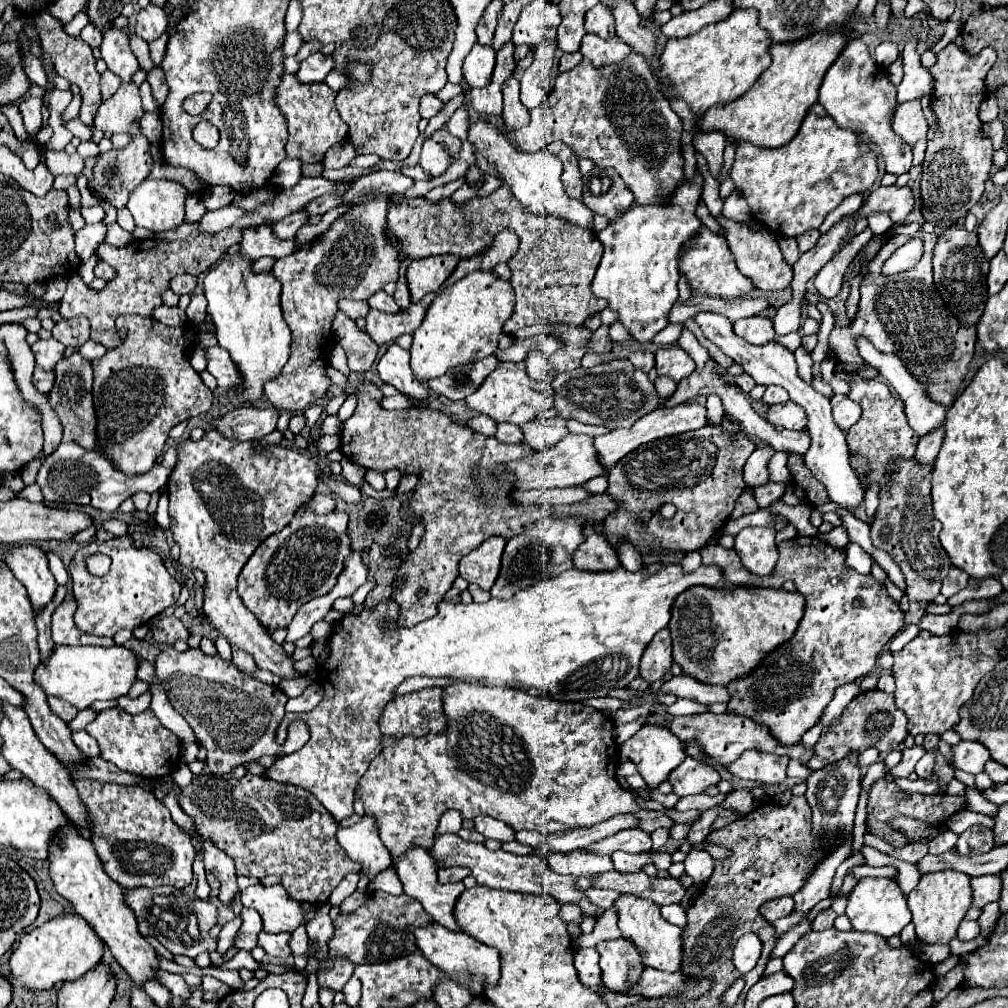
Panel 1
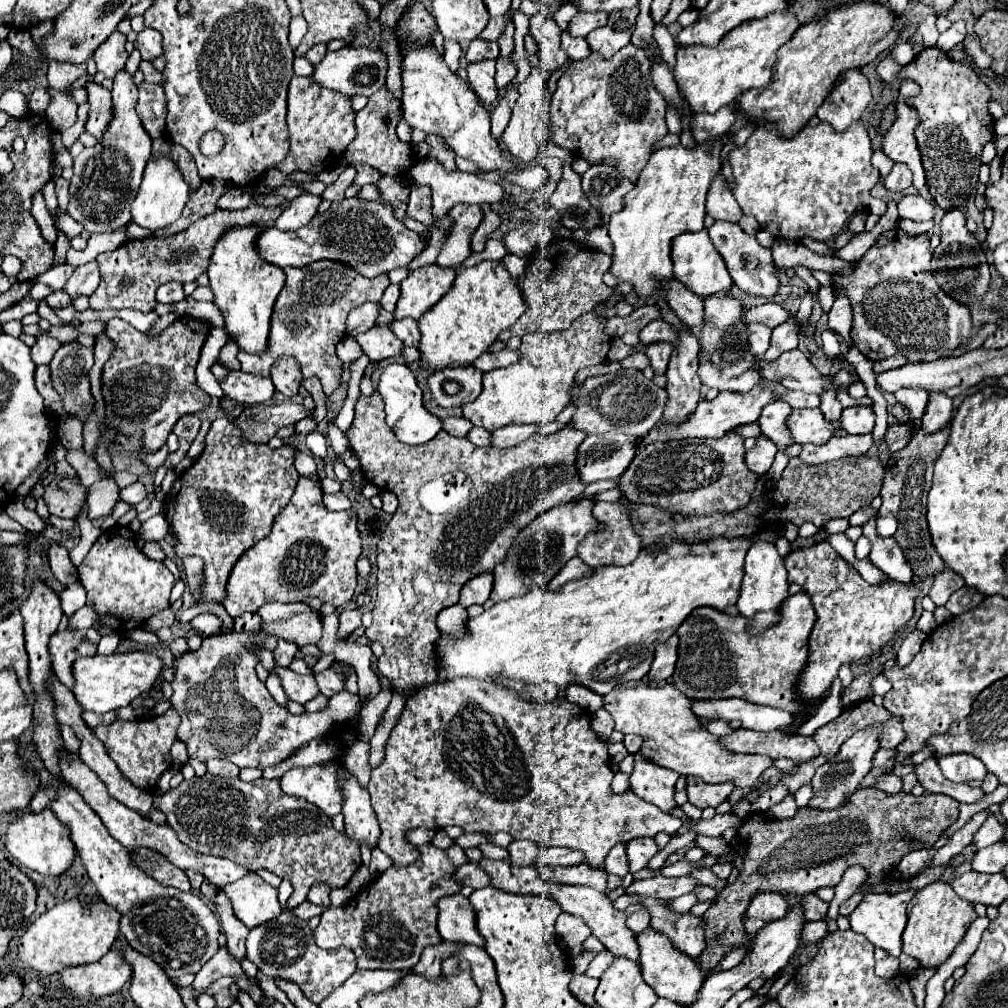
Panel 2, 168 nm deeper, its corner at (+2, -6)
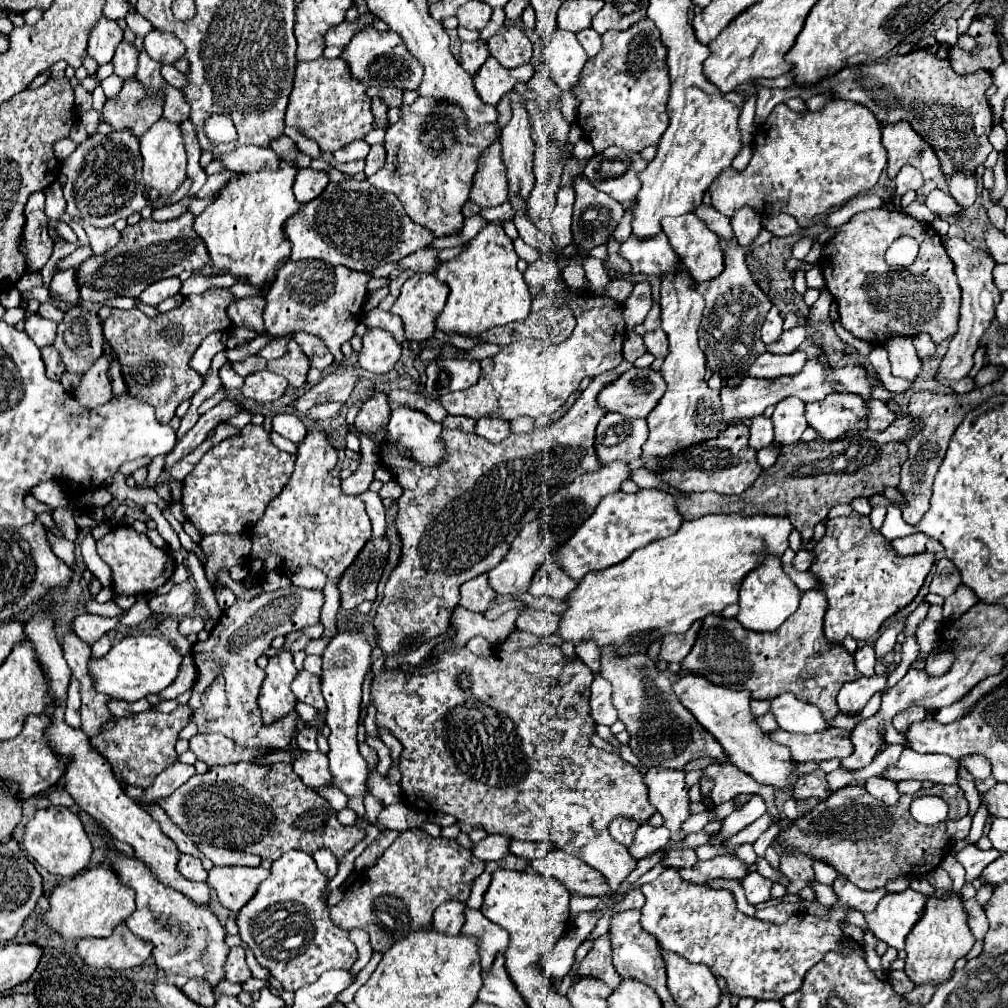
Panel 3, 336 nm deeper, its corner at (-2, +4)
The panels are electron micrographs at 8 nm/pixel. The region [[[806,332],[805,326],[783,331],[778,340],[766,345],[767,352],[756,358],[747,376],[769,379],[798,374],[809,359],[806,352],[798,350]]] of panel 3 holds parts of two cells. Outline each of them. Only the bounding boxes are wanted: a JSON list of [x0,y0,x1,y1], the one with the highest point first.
[[766,326,806,355],[747,349,808,379]]

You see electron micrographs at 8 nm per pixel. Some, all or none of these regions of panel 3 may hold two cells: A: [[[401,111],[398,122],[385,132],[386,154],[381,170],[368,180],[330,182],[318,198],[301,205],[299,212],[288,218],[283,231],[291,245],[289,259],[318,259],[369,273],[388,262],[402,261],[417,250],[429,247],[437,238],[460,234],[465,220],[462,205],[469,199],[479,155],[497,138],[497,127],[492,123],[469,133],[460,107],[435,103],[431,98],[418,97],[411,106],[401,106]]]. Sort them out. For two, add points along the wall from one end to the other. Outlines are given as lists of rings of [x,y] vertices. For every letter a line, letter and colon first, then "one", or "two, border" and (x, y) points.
A: two, border (367, 181), (379, 189), (392, 192), (407, 215), (417, 224), (428, 228), (437, 237)

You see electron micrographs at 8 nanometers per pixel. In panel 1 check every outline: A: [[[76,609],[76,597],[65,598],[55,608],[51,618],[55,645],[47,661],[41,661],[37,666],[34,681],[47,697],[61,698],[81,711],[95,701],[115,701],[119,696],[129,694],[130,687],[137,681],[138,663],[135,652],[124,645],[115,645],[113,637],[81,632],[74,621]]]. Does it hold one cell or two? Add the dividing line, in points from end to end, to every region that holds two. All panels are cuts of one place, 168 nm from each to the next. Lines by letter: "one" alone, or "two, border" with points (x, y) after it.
A: two, border (55, 645), (85, 644), (114, 645)

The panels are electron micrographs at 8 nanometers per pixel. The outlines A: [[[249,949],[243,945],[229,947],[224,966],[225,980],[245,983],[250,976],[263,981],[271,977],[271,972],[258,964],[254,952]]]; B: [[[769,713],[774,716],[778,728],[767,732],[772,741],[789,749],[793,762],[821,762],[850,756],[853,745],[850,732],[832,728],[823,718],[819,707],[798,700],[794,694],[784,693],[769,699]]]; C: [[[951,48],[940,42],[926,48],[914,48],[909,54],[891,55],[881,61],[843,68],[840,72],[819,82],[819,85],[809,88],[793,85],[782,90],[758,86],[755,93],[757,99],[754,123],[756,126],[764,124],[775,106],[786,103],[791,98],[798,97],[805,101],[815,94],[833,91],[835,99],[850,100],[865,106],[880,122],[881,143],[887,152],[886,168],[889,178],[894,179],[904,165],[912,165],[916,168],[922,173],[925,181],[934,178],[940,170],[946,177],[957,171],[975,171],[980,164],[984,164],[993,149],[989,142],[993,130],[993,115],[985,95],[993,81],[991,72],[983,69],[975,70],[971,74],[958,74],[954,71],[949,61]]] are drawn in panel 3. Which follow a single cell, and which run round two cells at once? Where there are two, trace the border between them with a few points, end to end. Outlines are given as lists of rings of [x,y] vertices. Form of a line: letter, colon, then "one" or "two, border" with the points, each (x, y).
A: two, border (245, 946), (244, 960), (252, 976)
B: two, border (829, 725), (819, 732), (808, 734), (791, 732), (778, 727)
C: two, border (882, 128), (887, 123), (904, 119), (934, 152), (941, 169)

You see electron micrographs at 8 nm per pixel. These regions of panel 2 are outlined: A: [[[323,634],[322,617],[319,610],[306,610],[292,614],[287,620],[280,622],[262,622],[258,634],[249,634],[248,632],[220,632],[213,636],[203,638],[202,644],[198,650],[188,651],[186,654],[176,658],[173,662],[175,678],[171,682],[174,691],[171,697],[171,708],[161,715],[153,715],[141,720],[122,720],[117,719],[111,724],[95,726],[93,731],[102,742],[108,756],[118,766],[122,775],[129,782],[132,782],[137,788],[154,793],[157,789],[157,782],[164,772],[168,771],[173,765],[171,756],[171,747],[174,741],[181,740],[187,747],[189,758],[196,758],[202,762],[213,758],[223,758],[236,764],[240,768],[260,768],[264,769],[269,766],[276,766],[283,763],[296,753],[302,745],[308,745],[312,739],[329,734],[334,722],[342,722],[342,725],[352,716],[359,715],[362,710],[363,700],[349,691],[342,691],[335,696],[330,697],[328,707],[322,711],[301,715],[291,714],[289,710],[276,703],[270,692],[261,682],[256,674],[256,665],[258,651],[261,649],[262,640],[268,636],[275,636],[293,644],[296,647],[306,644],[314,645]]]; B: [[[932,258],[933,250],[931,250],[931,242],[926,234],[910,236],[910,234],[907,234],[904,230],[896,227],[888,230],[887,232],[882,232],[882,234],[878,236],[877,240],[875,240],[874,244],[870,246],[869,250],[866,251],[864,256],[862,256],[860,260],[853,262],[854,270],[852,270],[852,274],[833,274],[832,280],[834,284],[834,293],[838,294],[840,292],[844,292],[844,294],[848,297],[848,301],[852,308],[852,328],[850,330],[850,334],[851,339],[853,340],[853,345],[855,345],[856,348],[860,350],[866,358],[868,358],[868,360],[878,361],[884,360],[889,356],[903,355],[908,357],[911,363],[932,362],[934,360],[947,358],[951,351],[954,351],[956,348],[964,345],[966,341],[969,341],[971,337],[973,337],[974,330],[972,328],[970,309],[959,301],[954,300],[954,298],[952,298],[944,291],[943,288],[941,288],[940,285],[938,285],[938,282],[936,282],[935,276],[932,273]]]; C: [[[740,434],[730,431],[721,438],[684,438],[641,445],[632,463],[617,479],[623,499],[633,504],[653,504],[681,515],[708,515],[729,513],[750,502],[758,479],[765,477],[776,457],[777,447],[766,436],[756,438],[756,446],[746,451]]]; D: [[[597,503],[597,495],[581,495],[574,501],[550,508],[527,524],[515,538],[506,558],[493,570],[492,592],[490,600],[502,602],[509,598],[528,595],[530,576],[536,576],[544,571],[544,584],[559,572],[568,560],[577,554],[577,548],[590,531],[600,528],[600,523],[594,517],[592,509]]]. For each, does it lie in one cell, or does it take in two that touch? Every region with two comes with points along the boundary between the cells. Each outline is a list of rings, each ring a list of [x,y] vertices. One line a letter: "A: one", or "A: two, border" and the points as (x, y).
A: two, border (171, 707), (178, 713), (180, 719), (176, 728), (177, 738)
B: one
C: two, border (747, 451), (743, 455), (744, 463), (759, 478)
D: one

